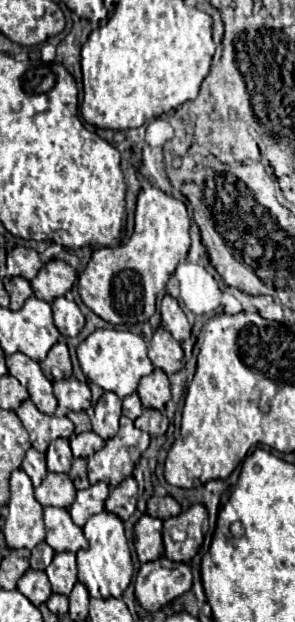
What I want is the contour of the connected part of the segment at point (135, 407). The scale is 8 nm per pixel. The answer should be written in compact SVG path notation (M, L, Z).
M134 392L134 394L130 394L130 396L126 396L124 400L122 400L122 414L124 416L128 416L130 420L136 420L140 414L142 414L142 402L140 402L140 398L138 398L138 394Z

